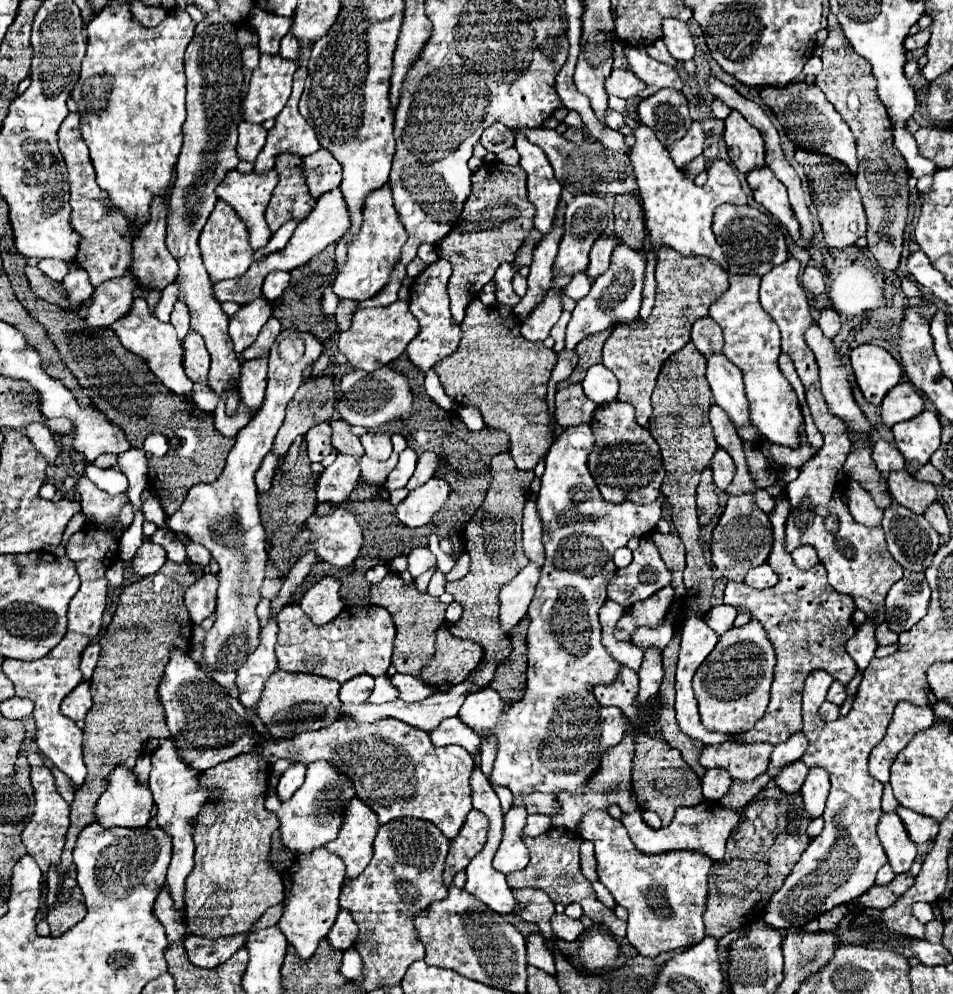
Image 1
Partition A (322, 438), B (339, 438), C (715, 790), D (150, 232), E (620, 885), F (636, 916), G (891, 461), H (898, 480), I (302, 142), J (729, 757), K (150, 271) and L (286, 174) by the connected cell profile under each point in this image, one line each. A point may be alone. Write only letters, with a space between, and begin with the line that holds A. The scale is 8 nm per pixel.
A
B
C
D K
E F
G
H
I
J
L

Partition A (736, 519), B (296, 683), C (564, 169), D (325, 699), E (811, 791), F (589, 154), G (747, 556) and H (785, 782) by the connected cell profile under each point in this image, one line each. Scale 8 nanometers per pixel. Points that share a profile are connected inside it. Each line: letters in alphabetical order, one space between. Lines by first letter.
A G
B D
C F
E
H

